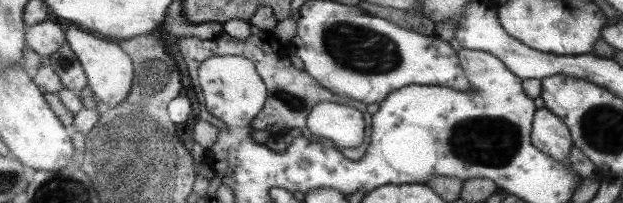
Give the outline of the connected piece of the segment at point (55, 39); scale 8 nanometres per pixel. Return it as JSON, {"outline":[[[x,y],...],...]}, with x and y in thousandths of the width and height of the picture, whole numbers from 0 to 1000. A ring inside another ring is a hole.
{"outline":[[[77,94],[55,128],[43,128],[43,192],[43,227],[77,296],[85,261],[103,232],[104,153],[98,123],[82,113],[82,94]]]}

